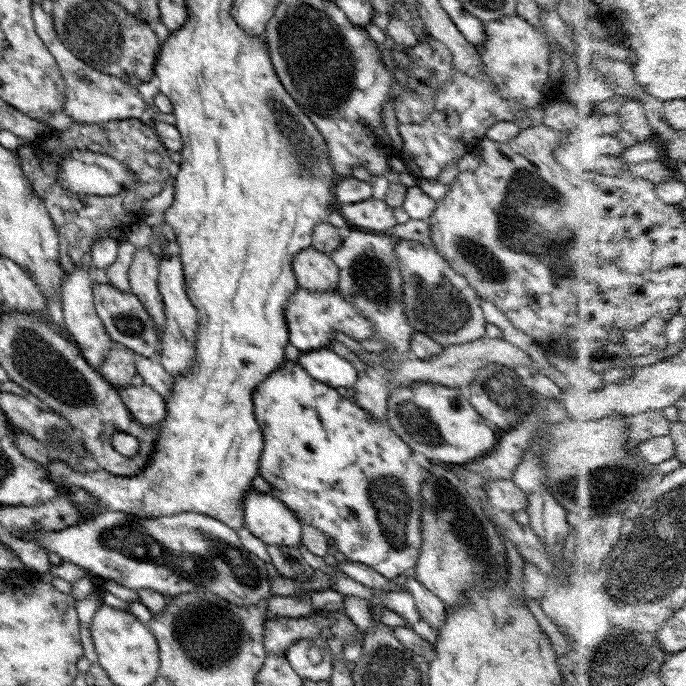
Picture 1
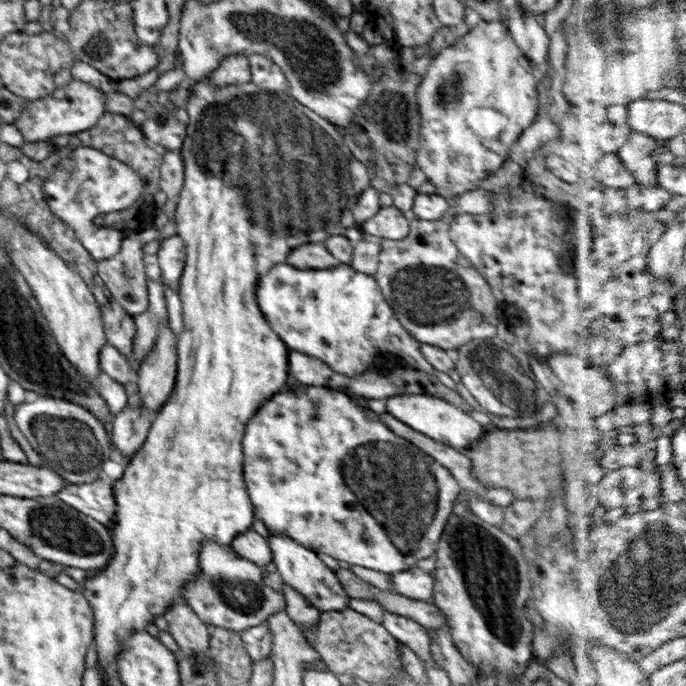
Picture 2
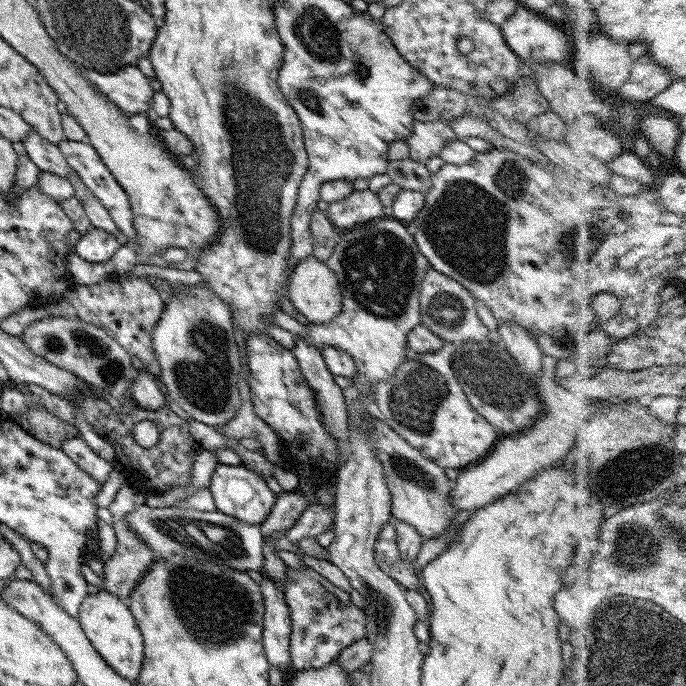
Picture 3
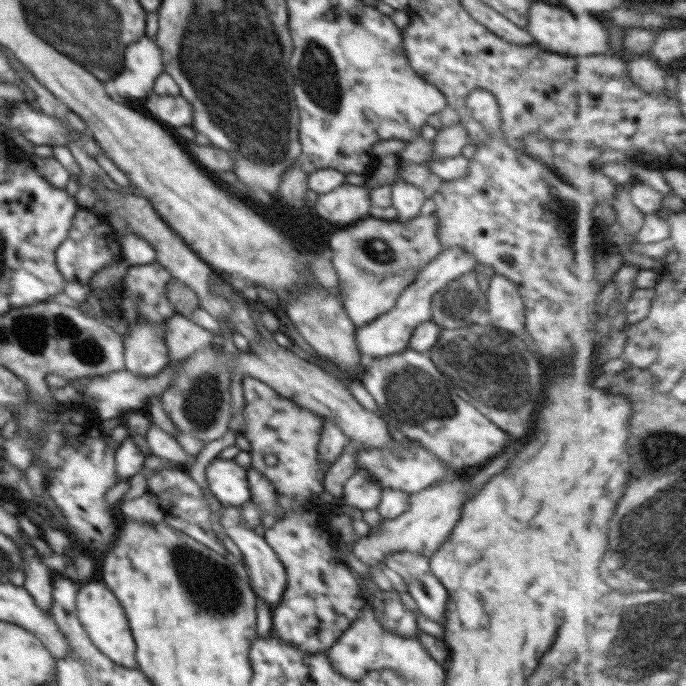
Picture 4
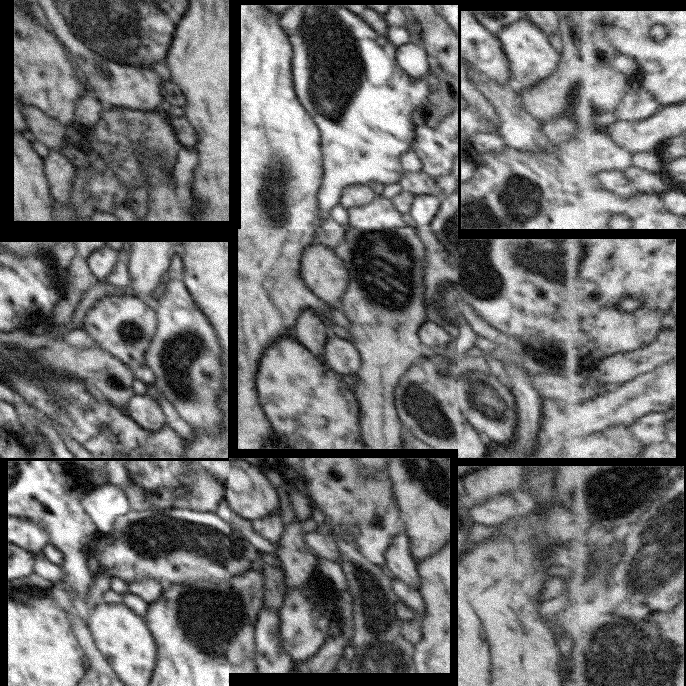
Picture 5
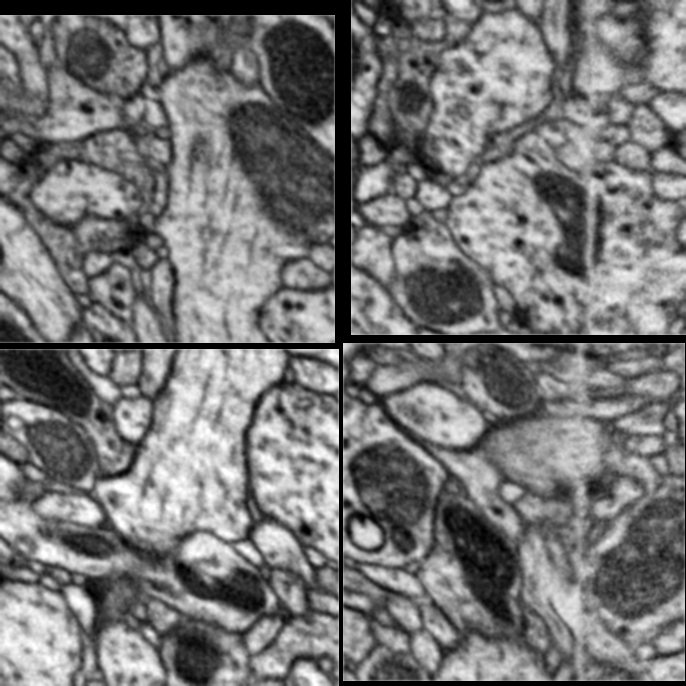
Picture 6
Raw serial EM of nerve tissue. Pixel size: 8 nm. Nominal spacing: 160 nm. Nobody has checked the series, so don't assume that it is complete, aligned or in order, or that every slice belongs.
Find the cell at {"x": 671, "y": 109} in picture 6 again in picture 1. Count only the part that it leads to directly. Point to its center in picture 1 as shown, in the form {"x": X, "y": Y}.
{"x": 685, "y": 114}

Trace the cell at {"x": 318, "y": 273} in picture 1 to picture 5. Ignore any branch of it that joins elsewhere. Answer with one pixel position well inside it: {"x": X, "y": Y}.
{"x": 325, "y": 273}

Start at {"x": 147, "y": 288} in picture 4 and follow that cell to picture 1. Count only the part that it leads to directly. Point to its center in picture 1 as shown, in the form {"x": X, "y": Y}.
{"x": 133, "y": 328}

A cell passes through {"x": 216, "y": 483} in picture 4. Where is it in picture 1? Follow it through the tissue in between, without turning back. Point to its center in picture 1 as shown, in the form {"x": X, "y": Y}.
{"x": 276, "y": 525}

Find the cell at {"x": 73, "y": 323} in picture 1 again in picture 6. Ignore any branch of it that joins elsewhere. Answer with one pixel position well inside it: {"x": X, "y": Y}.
{"x": 100, "y": 357}

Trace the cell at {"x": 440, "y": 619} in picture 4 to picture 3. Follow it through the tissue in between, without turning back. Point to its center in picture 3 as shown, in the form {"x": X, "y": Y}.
{"x": 387, "y": 554}

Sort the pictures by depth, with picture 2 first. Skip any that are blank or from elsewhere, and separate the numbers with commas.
2, 6, 1, 5, 3, 4

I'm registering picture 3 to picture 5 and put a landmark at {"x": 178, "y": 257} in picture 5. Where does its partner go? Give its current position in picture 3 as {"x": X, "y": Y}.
{"x": 179, "y": 244}

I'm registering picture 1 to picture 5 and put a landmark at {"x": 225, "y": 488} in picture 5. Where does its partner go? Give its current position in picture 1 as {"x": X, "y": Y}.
{"x": 218, "y": 485}

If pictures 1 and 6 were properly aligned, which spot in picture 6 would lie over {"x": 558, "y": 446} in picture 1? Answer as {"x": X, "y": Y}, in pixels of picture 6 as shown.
{"x": 556, "y": 441}

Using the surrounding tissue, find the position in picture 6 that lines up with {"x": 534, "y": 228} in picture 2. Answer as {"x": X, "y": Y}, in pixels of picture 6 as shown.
{"x": 542, "y": 219}

